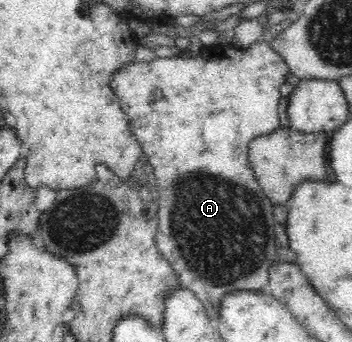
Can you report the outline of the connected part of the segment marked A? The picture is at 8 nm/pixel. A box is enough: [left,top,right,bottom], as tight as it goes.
[111,42,290,323]

